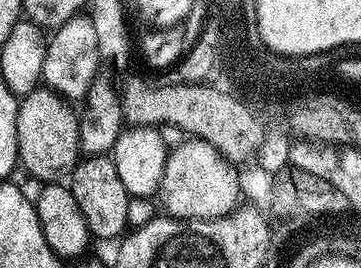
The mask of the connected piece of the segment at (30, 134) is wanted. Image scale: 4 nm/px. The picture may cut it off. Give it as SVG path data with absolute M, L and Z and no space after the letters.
M40 88L22 95L17 112L17 144L19 145L18 165L23 166L38 181L43 184L59 184L70 179L71 171L81 161L79 148L79 114L74 110L72 103L62 98L54 90Z

